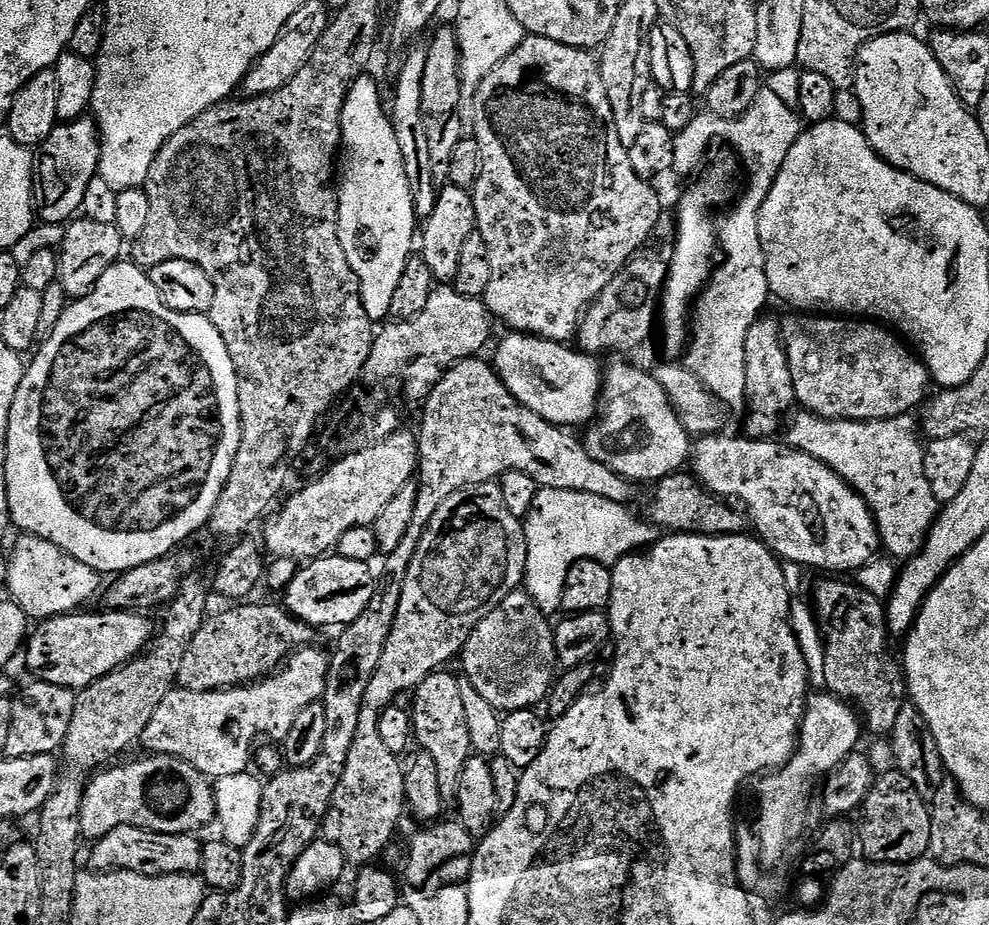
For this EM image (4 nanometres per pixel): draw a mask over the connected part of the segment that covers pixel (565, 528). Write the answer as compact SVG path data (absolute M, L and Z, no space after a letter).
M540 488L534 506L523 517L528 557L523 587L545 614L560 612L566 574L580 560L596 560L609 566L656 543L658 529L643 515L635 516L631 507L610 502L594 494L574 490Z

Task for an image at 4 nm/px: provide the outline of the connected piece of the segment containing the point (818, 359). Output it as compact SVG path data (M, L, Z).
M824 314L788 315L792 316L783 317L780 332L784 336L784 349L788 354L790 370L796 383L796 398L801 409L813 412L816 416L821 416L827 420L885 420L886 418L911 413L916 410L912 408L918 407L917 409L919 409L925 403L926 397L929 395L928 384L930 385L928 367L924 365L924 361L920 359L919 355L895 331L889 330L883 323L873 322L868 318L829 318Z

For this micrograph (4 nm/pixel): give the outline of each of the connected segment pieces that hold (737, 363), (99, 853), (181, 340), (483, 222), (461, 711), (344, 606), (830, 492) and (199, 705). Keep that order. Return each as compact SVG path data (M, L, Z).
M764 86L758 98L754 98L754 106L737 120L718 118L718 114L700 110L686 130L676 133L674 162L677 166L683 165L684 160L702 159L712 140L720 139L729 140L736 147L739 163L742 168L744 163L748 171L748 189L744 197L736 205L733 203L724 217L719 217L718 248L722 259L694 305L690 343L686 348L686 367L698 374L729 410L745 407L746 334L763 313L760 311L764 303L770 300L766 258L762 254L762 238L758 238L758 213L762 210L762 202L766 202L766 194L770 194L770 186L774 186L774 178L778 178L778 170L782 170L782 162L786 162L786 154L790 154L790 146L798 142L801 131L802 120L797 109L782 102L774 90Z
M118 826L102 839L95 841L92 848L92 864L97 873L137 872L143 876L183 877L183 872L201 871L204 845L190 832L162 834L138 826Z
M133 262L124 263L112 264L110 270L98 278L91 292L73 299L53 332L39 345L40 353L25 367L22 382L14 394L6 434L6 494L11 523L15 527L17 524L21 533L54 542L54 546L101 574L129 572L132 568L161 560L179 549L179 544L190 539L199 528L203 529L214 514L214 506L218 506L218 498L222 498L242 438L240 373L230 358L230 350L226 350L222 334L218 334L207 315L179 312L166 306L151 275Z
M525 35L518 50L498 62L490 74L486 74L470 101L470 107L472 128L476 131L473 133L482 146L482 170L475 188L471 189L476 230L486 241L486 250L490 250L490 286L482 299L493 317L499 323L501 320L512 332L527 332L530 336L540 336L544 340L571 341L571 336L573 339L577 335L580 319L599 298L602 290L606 290L608 283L623 270L625 264L647 245L644 243L651 238L660 220L660 196L652 189L653 185L643 180L630 164L628 148L622 138L618 138L618 126L614 126L614 110L610 110L606 82L602 82L597 57L591 51L571 48L550 38Z
M448 670L434 671L416 687L416 701L410 704L415 743L420 743L422 751L434 758L434 766L438 766L438 786L445 802L454 802L458 798L462 770L474 755L470 730L466 730L466 710L462 706L460 682L461 677L451 676Z
M329 554L305 563L283 591L283 607L316 630L327 624L352 624L354 618L358 618L362 610L366 610L366 605L370 598L374 598L378 587L378 576L376 580L370 569L368 564L354 562L339 554Z
M717 434L715 436L701 436L695 441L690 457L690 468L694 473L695 479L704 487L709 488L715 496L727 498L729 501L736 502L740 499L745 504L747 515L750 517L750 524L754 529L755 535L763 540L777 557L789 560L792 564L805 564L808 568L825 568L828 574L849 574L855 573L862 566L866 566L870 561L877 559L878 553L881 551L880 531L876 528L876 519L872 516L872 512L868 509L868 503L854 491L834 470L830 470L821 462L815 460L810 454L798 452L795 448L787 443L775 444L776 440L769 439L748 439L743 434L737 436L728 436L729 434Z
M309 646L292 653L279 671L251 684L219 688L213 692L195 692L179 686L173 688L170 694L166 694L166 698L162 698L162 706L154 710L154 718L150 718L150 726L146 726L142 744L148 747L145 749L149 753L177 756L190 762L203 776L209 778L249 771L259 736L273 736L273 741L283 742L290 726L294 726L294 718L298 718L306 706L323 701L330 656L327 651L324 653L316 647Z

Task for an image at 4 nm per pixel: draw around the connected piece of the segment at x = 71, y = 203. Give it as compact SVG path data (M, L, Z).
M83 118L57 123L56 128L38 148L38 167L34 172L34 208L48 224L71 221L88 196L92 179L100 171L100 130L95 119Z

